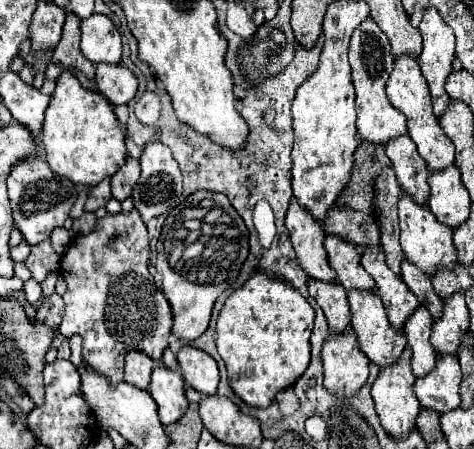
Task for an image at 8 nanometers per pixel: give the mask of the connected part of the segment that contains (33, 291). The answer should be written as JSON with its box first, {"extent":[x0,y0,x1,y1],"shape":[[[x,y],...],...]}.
{"extent":[23,278,42,304],"shape":[[[33,278],[24,283],[23,291],[25,292],[26,299],[34,304],[42,297],[42,289],[38,282]]]}

